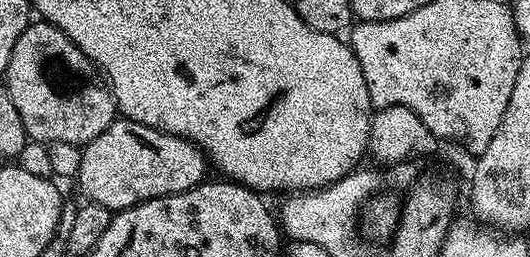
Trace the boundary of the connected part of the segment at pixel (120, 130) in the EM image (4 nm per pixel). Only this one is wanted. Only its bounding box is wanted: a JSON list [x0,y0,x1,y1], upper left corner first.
[77,118,209,213]

